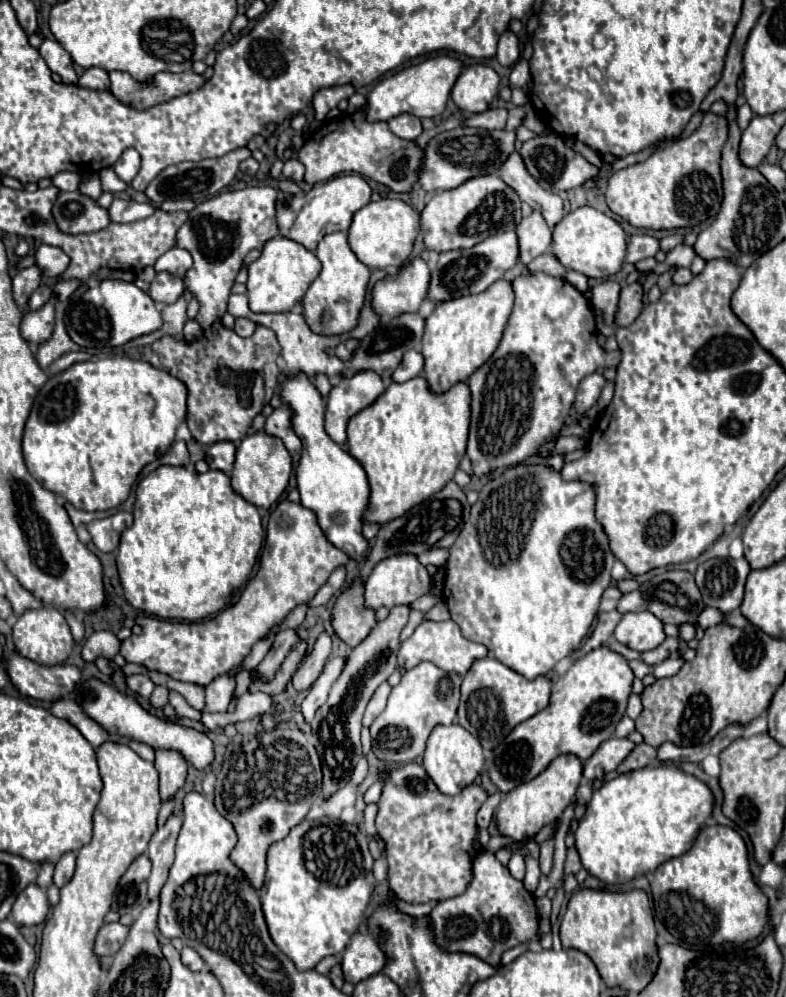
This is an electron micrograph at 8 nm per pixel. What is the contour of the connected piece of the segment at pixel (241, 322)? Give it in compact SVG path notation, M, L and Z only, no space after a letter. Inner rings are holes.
M237 318L235 320L235 332L239 336L251 336L255 332L255 328L257 328L257 324L251 322L251 320L247 320L247 318Z

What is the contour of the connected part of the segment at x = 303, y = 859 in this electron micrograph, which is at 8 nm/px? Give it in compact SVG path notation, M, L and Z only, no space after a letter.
M303 820L291 828L289 836L275 842L267 850L267 874L261 890L261 908L271 934L271 940L277 948L293 960L299 970L311 970L325 956L339 954L349 938L359 930L359 924L369 906L375 878L371 872L373 856L369 852L369 840L361 828L355 824L323 820Z

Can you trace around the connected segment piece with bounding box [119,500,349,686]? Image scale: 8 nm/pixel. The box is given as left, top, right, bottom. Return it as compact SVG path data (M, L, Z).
M283 500L271 512L259 570L245 586L237 604L201 622L169 622L151 616L139 616L137 624L143 626L143 634L133 634L131 638L123 640L119 652L127 662L141 664L147 670L163 672L181 682L207 686L215 676L239 666L255 642L279 626L295 606L309 602L325 584L329 574L337 566L347 564L347 560L349 556L337 550L323 536L311 510Z

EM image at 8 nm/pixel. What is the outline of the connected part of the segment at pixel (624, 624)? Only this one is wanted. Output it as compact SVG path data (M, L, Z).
M651 612L623 614L623 620L617 624L613 636L617 642L637 652L653 650L665 640L663 622L657 620Z

